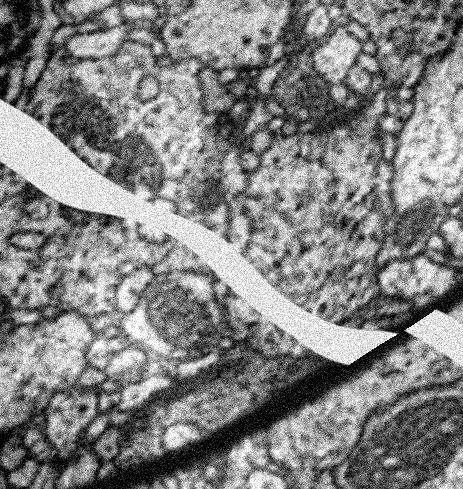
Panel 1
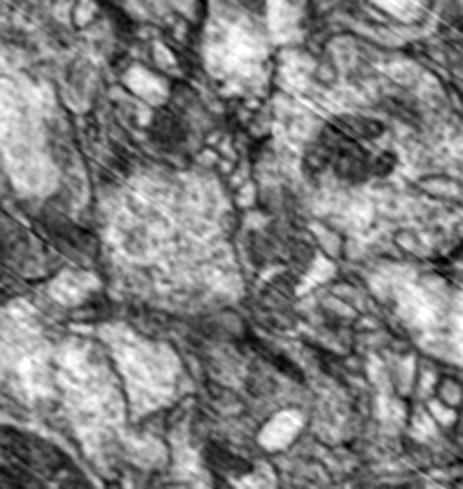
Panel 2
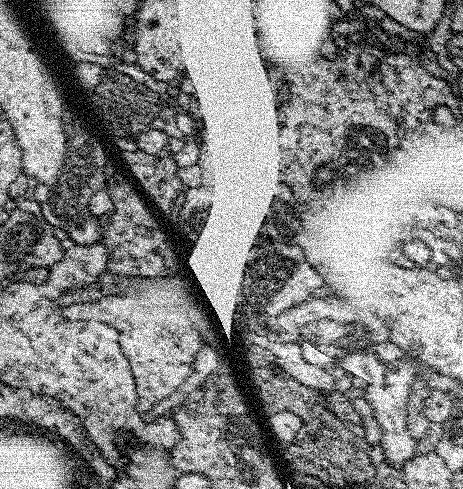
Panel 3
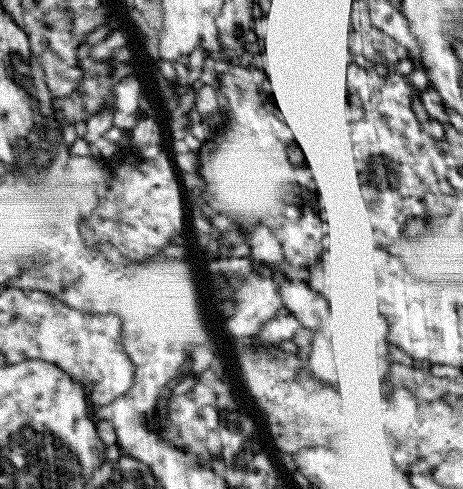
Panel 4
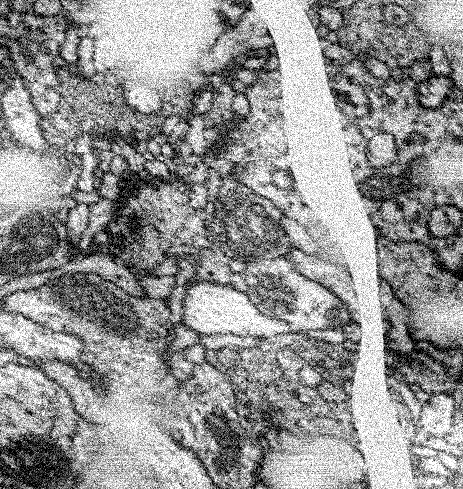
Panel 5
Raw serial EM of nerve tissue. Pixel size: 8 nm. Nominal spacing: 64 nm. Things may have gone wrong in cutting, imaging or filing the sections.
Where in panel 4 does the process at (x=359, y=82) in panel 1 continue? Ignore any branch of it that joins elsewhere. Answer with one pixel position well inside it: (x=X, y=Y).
(x=98, y=126)

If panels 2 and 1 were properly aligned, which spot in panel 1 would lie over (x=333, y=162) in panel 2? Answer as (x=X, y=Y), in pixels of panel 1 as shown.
(x=135, y=180)

